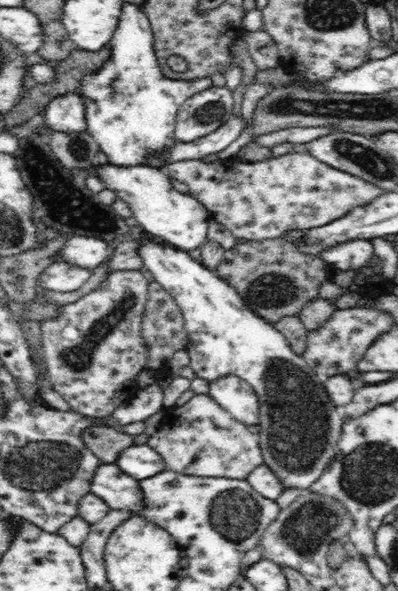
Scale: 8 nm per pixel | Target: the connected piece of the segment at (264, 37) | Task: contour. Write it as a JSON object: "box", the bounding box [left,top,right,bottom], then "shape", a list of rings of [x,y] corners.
{"box":[241,31,280,73],"shape":[[[246,31],[241,39],[247,44],[251,58],[256,64],[257,73],[266,68],[274,68],[280,65],[280,53],[278,46],[268,32]]]}

